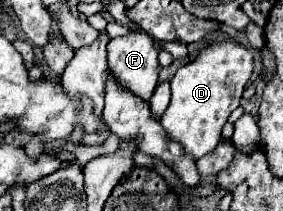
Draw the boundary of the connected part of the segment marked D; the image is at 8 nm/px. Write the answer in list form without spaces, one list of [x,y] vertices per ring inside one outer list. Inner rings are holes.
[[[227,39],[201,49],[195,61],[177,69],[171,79],[171,101],[159,123],[171,141],[183,147],[185,155],[201,159],[221,143],[221,129],[233,109],[239,107],[245,85],[253,73],[253,53],[241,43]]]

